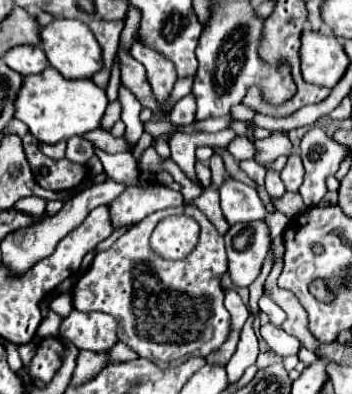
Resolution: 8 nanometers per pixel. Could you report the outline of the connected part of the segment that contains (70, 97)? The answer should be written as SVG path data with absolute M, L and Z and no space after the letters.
M48 66L42 74L26 76L24 86L16 98L16 118L22 120L34 138L46 144L68 140L72 136L84 136L100 128L106 112L106 90L90 80L66 80L58 70Z

